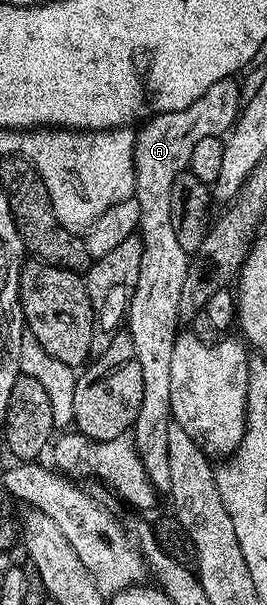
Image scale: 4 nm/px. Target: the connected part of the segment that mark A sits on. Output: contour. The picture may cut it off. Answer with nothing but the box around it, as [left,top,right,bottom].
[125,78,241,494]

